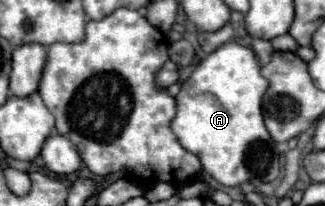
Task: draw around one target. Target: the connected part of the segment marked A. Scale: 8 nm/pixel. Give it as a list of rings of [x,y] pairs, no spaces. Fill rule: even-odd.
[[[226,42],[210,52],[180,86],[180,92],[176,96],[176,118],[172,120],[172,132],[188,152],[194,152],[200,158],[204,172],[224,186],[238,186],[254,178],[272,182],[280,172],[280,154],[276,150],[276,142],[266,132],[262,120],[262,96],[266,88],[268,84],[260,74],[256,54],[252,48],[238,42]]]

